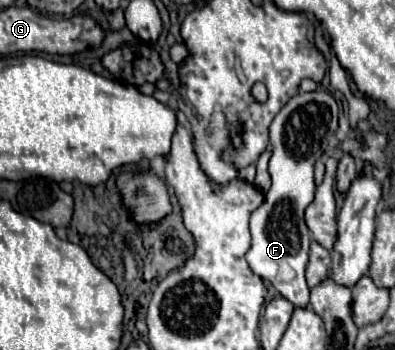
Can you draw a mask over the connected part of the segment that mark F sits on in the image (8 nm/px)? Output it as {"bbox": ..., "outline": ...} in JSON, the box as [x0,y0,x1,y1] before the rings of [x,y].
{"bbox":[246,91,338,307],"outline":[[[328,91],[294,95],[270,125],[274,151],[268,171],[272,175],[272,187],[264,195],[264,203],[250,217],[252,247],[246,253],[246,261],[256,275],[270,281],[294,307],[310,307],[310,289],[304,279],[310,231],[304,223],[304,209],[314,199],[314,163],[326,151],[336,129],[338,103]]]}

